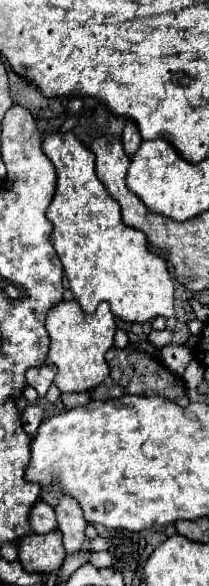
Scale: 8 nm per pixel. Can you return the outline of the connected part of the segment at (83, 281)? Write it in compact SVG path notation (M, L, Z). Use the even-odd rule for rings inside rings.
M72 131L44 139L44 153L56 167L58 183L48 207L54 229L50 241L62 261L70 289L86 313L108 301L112 313L126 323L146 323L156 317L174 317L174 283L166 259L148 251L146 235L120 221L120 207L98 181L94 153Z

